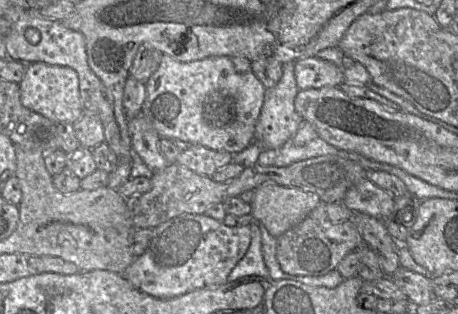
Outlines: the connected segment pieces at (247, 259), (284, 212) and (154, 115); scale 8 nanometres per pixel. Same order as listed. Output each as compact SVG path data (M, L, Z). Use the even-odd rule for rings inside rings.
M255 222L250 224L252 238L243 258L232 269L228 281L235 281L244 277L269 277L269 270L264 262L261 232Z
M266 181L254 189L251 214L254 221L262 223L277 238L304 219L320 202L314 192Z
M163 54L158 69L145 86L142 113L161 138L180 139L233 155L246 149L255 139L266 89L252 71L237 71L227 56L179 62Z

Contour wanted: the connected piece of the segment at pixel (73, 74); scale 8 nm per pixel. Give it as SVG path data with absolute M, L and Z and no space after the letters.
M45 63L26 64L25 75L19 87L22 105L54 123L73 124L84 111L79 91L79 77L77 72L70 67Z

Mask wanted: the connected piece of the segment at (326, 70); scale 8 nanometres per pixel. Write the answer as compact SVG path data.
M318 56L296 60L294 70L299 89L340 87L344 82L343 68Z

